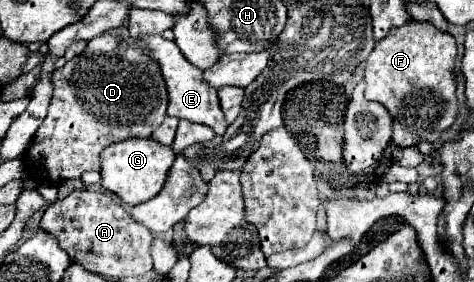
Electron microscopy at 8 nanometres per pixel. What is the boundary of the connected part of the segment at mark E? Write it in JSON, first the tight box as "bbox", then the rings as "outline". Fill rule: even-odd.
{"bbox":[140,36,230,136],"outline":[[[146,36],[146,38],[140,38],[140,40],[144,44],[148,44],[150,52],[154,54],[156,62],[162,68],[162,74],[164,74],[164,80],[166,80],[166,88],[168,88],[168,94],[170,94],[168,116],[174,116],[178,120],[190,120],[190,122],[206,124],[218,136],[222,136],[230,124],[226,124],[226,118],[222,116],[222,108],[220,108],[220,102],[218,102],[218,96],[216,96],[216,90],[210,88],[202,80],[202,70],[198,70],[196,66],[192,66],[182,56],[180,48],[172,40],[164,40],[162,36]]]}

